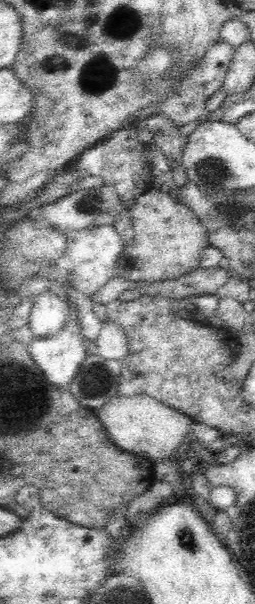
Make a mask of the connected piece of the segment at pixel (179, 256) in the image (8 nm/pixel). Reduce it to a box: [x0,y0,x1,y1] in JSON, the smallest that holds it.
[114,187,210,282]

